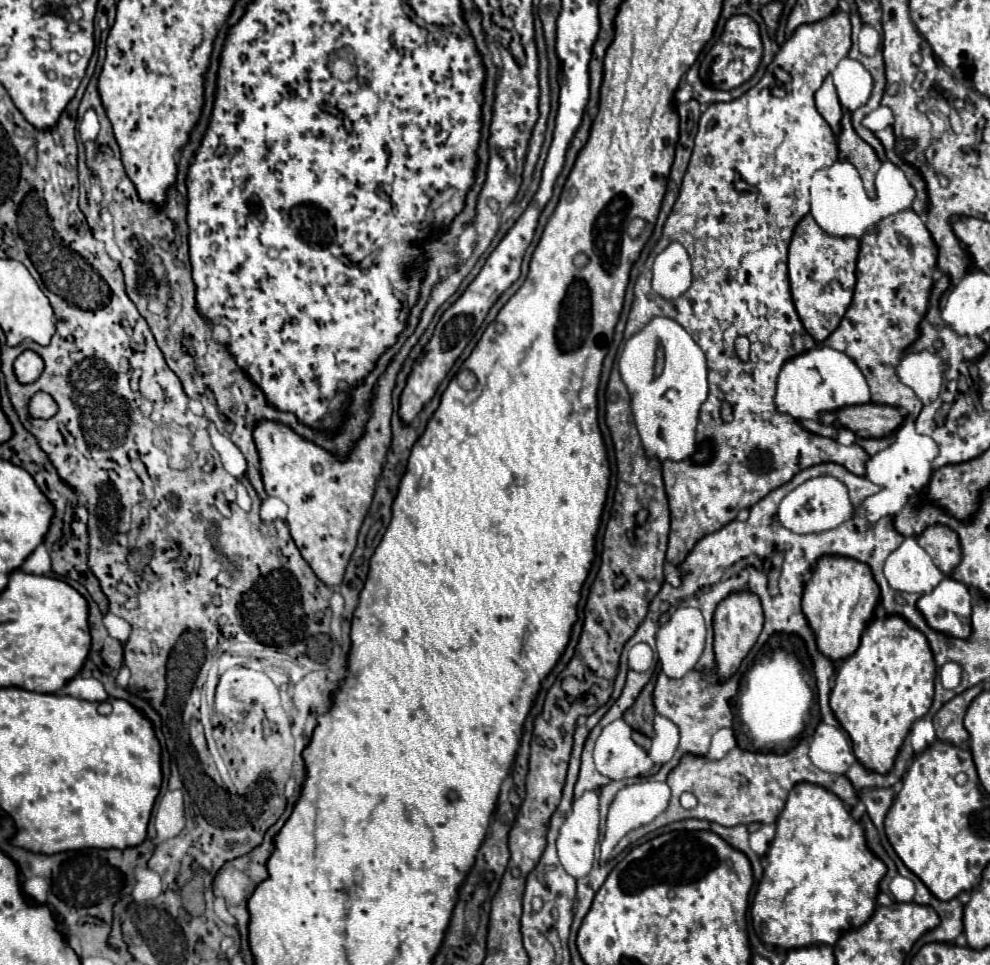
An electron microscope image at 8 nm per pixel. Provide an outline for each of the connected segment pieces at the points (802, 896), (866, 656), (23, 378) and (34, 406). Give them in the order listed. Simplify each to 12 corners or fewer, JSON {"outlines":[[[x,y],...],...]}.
{"outlines":[[[798,783],[752,901],[778,949],[836,945],[886,865],[828,789]],[[898,615],[870,621],[830,707],[858,761],[892,769],[932,705],[934,657]],[[24,351],[14,361],[18,383],[28,385],[40,377],[42,359]],[[36,393],[28,403],[34,419],[50,419],[58,411],[48,393]]]}

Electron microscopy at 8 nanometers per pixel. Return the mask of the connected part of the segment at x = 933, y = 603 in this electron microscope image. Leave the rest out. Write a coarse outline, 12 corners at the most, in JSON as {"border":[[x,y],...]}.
{"border":[[944,577],[916,607],[930,629],[972,635],[970,591]]}

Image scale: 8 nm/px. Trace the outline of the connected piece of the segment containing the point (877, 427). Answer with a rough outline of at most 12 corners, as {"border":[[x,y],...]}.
{"border":[[866,403],[836,409],[836,421],[858,437],[896,431],[896,407]]}

